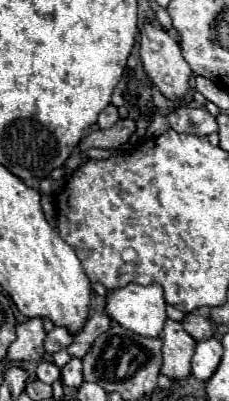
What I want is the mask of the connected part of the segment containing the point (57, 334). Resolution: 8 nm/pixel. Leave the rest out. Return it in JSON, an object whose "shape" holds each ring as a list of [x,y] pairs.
{"shape":[[[55,327],[53,331],[49,331],[47,333],[47,337],[45,337],[45,351],[47,353],[57,353],[57,351],[61,351],[61,349],[65,349],[71,341],[73,341],[73,333],[69,331],[69,329],[65,329],[65,327]]]}

